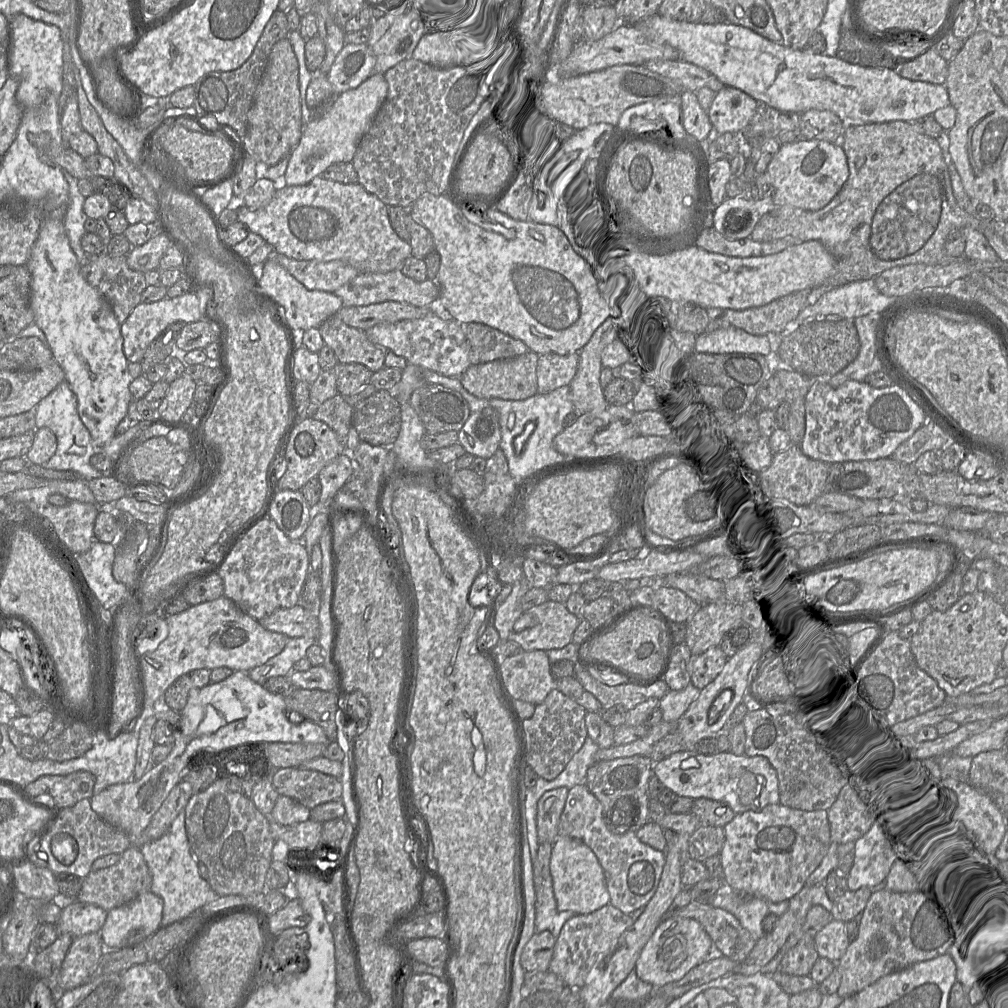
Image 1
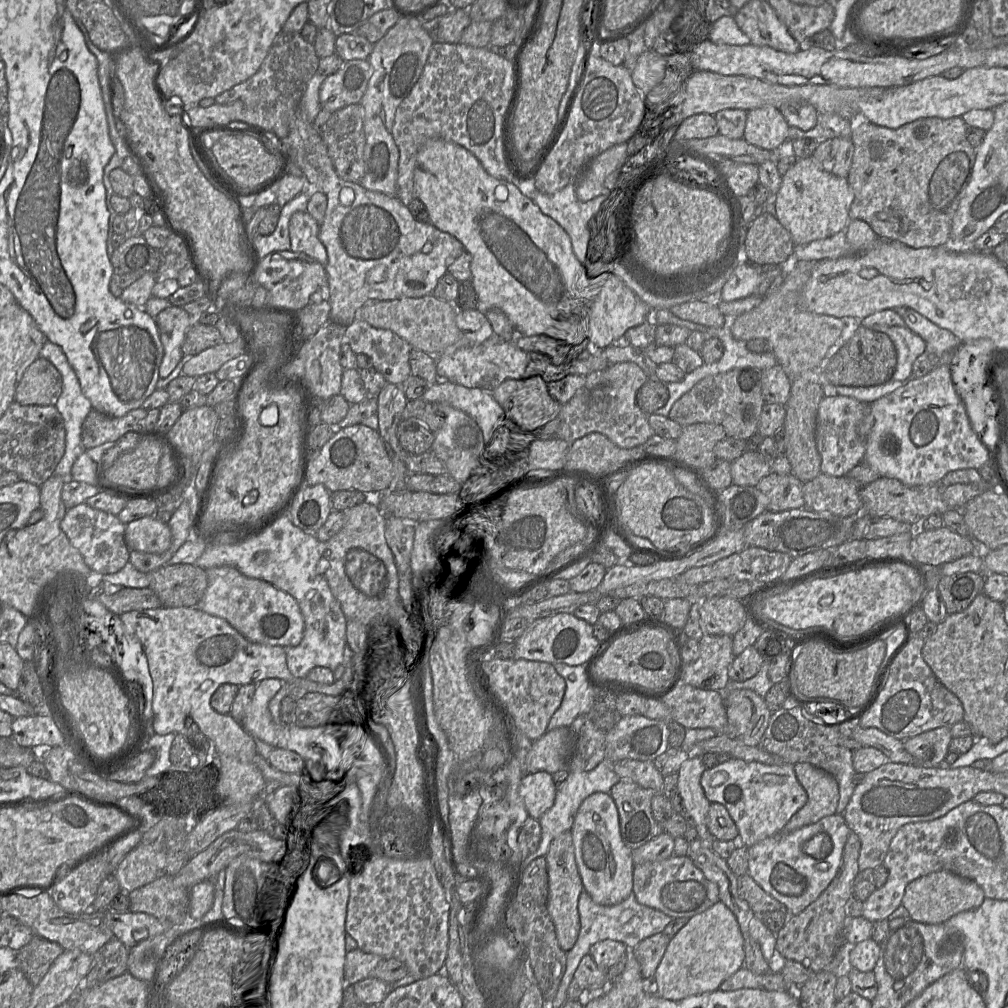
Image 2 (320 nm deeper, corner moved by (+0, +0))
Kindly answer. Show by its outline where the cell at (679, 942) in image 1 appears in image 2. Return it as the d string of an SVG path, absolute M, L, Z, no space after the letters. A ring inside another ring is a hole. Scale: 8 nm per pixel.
M717 902L707 910L696 914L689 918L687 924L682 927L671 939L667 946L667 949L655 971L654 979L657 984L657 995L665 999L670 1000L681 1000L690 996L700 995L706 992L714 991L719 989L722 982L732 976L736 971L742 968L745 964L745 950L744 950L744 939L734 913L722 902Z

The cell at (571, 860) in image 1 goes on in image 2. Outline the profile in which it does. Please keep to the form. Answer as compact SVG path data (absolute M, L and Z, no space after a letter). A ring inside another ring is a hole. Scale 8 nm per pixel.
M595 792L579 806L571 827L575 860L584 890L604 906L616 905L633 891L633 850L624 843L616 804L609 793Z

